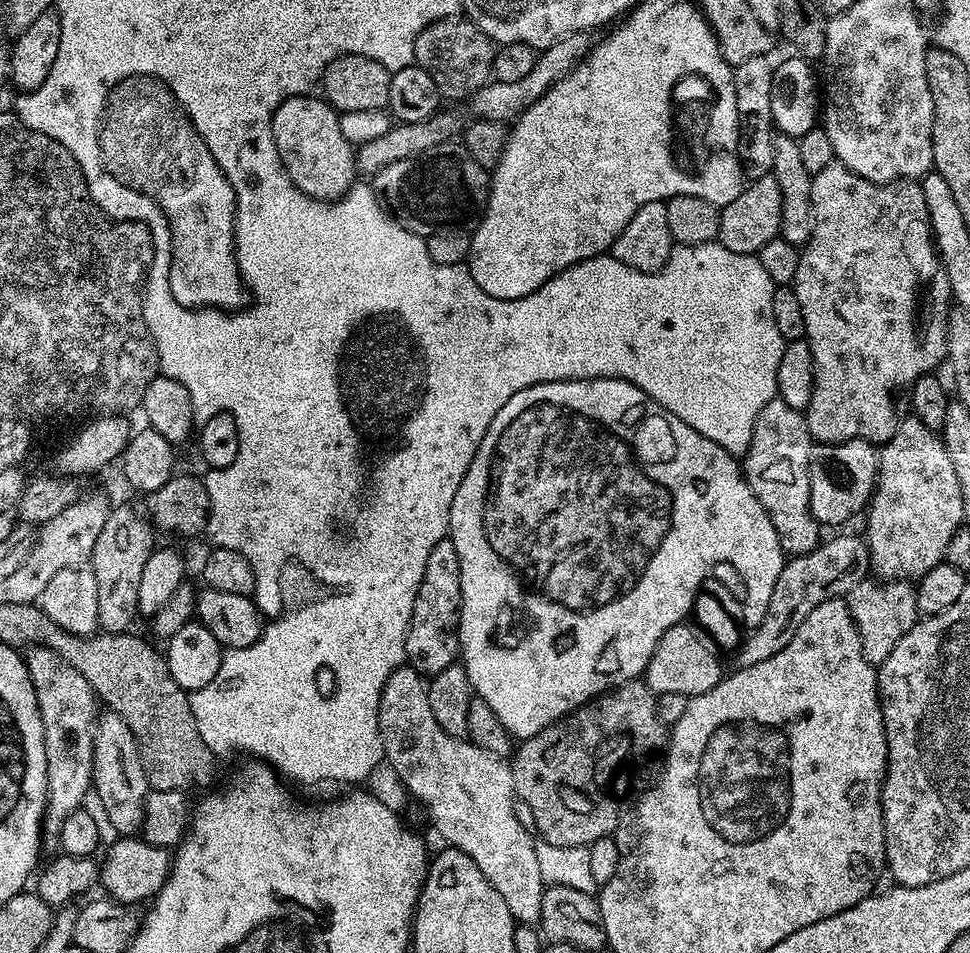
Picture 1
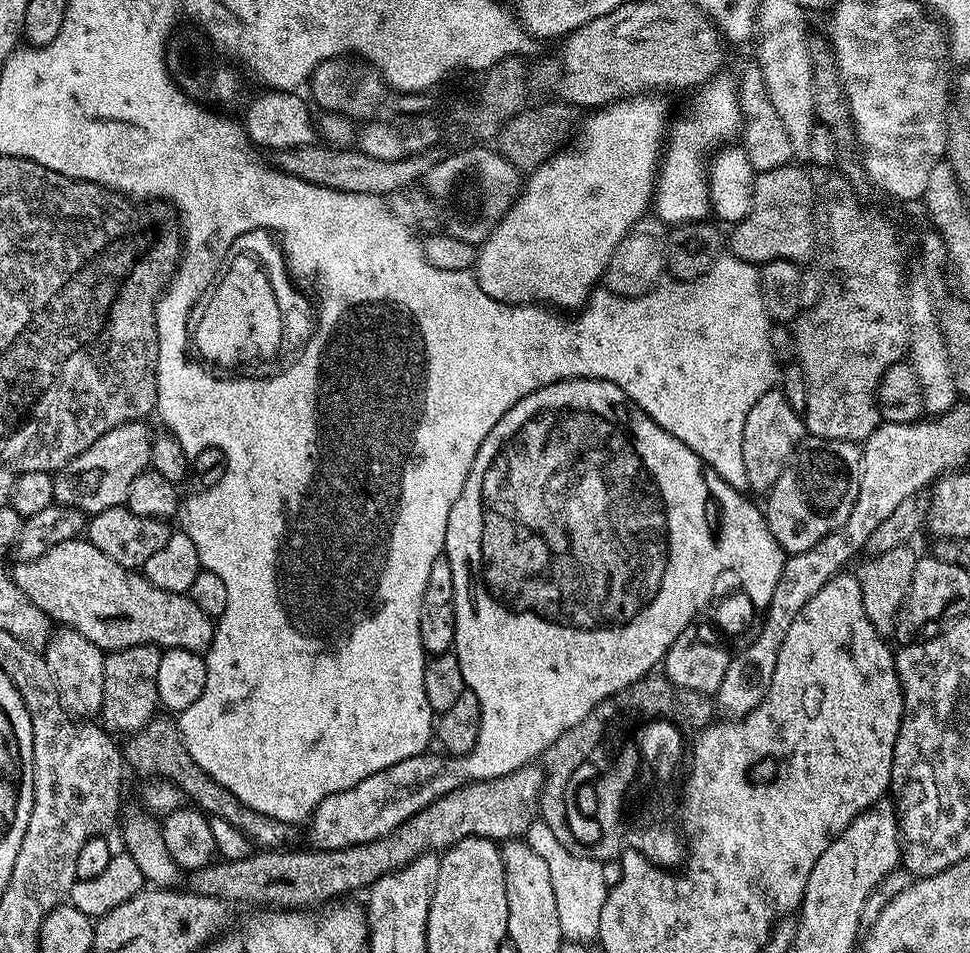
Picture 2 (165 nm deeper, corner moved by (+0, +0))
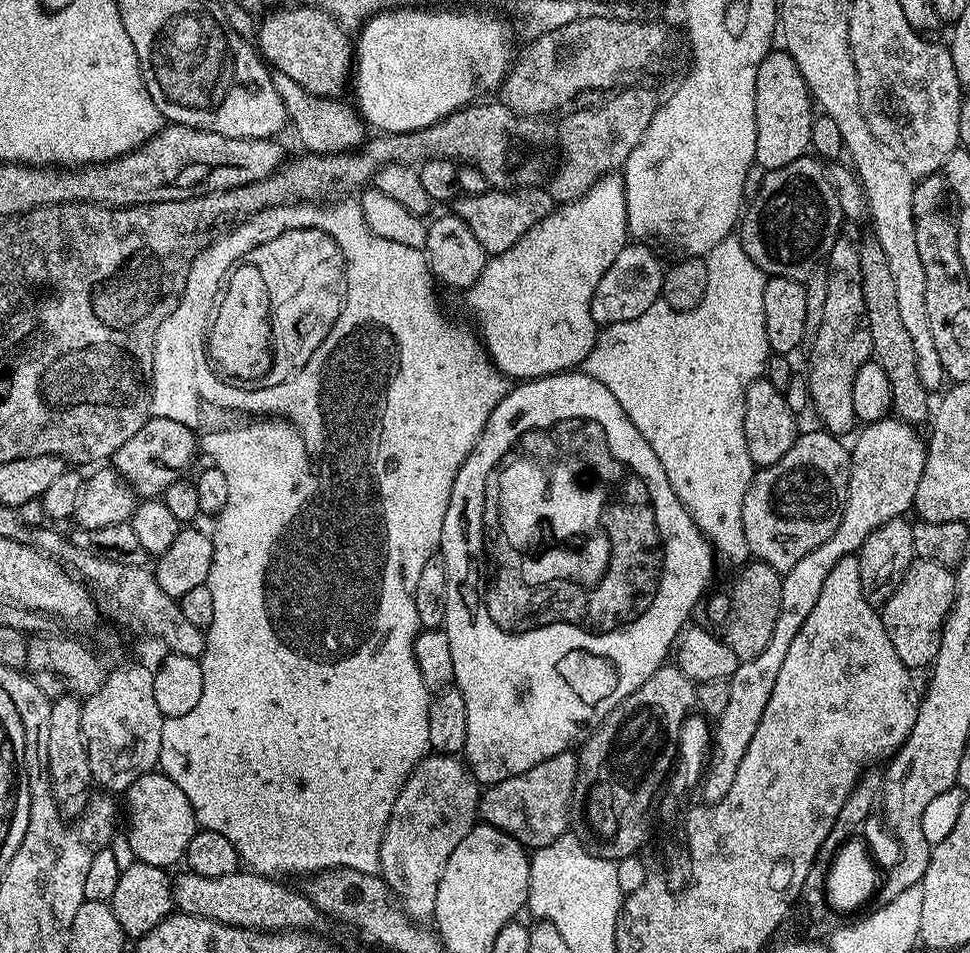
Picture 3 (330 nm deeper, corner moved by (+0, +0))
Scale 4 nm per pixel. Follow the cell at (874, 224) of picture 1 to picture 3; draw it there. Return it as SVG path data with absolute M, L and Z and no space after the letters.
M841 234L834 242L834 246L828 251L826 261L828 281L826 282L826 314L819 317L820 329L811 337L812 349L808 352L808 398L811 407L816 408L820 415L823 431L831 432L837 438L847 437L847 432L852 427L857 427L858 421L854 414L854 378L858 370L868 360L872 359L872 343L870 342L870 330L868 320L864 317L864 299L862 298L862 274L860 273L860 250L857 241L851 240L848 234Z

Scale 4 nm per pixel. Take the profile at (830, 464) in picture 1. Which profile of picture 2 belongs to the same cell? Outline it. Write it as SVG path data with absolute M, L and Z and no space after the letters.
M808 436L797 444L792 457L766 494L762 511L770 534L791 554L810 550L826 534L838 530L858 498L861 445L851 440L827 440Z

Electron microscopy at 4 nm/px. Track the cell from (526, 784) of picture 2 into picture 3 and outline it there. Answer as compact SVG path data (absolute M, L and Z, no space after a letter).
M575 751L554 754L538 766L530 766L514 778L506 778L497 784L487 785L480 797L478 816L481 821L514 837L525 849L535 850L550 846L568 828L568 811L574 808L576 775L580 772L580 761Z

